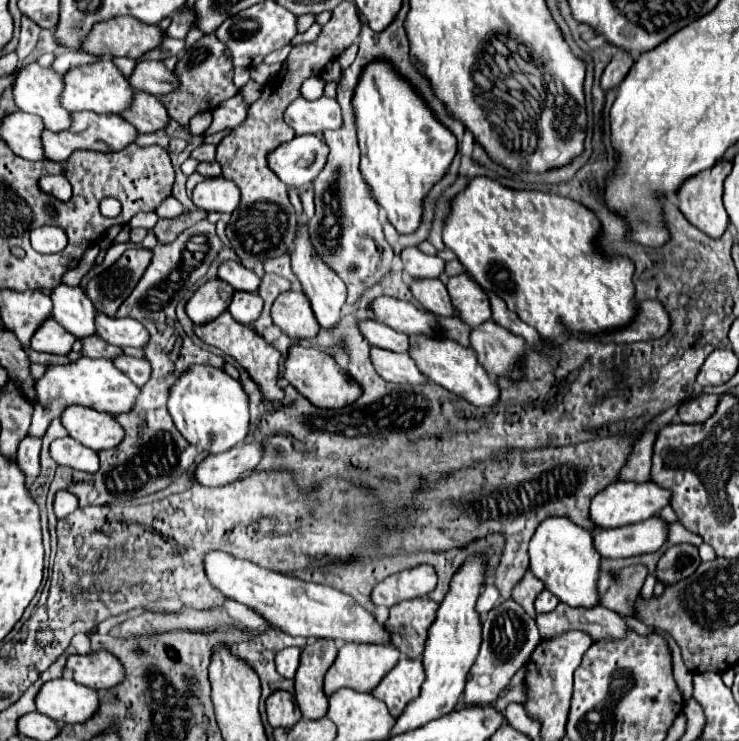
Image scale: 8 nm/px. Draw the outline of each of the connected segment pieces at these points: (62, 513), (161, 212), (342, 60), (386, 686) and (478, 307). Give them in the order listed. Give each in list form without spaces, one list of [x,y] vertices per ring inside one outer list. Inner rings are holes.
[[[58,492],[56,500],[54,500],[54,514],[58,520],[66,518],[68,514],[72,514],[78,508],[76,504],[76,496],[72,496],[70,492]]]
[[[170,196],[170,200],[166,200],[166,202],[156,210],[156,214],[158,214],[160,218],[176,218],[176,216],[182,214],[182,210],[184,210],[184,206],[182,206],[174,196]]]
[[[351,45],[349,46],[340,56],[338,56],[338,61],[342,70],[347,69],[355,60],[358,53],[358,46]]]
[[[402,656],[398,664],[372,690],[372,694],[388,706],[388,712],[394,718],[398,718],[406,704],[420,694],[422,682],[424,682],[422,660]]]
[[[468,274],[448,278],[446,286],[462,322],[470,326],[480,326],[490,320],[492,312],[490,312],[488,294]]]

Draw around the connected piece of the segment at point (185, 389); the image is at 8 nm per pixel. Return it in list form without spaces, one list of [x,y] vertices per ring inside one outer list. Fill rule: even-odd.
[[[196,366],[184,372],[184,376],[180,376],[180,380],[176,380],[176,384],[172,386],[168,410],[180,434],[192,446],[208,454],[228,452],[230,448],[242,444],[248,436],[248,396],[242,390],[240,382],[220,368]]]

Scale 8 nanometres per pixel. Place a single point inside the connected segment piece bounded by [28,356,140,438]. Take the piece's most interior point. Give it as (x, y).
(98, 384)

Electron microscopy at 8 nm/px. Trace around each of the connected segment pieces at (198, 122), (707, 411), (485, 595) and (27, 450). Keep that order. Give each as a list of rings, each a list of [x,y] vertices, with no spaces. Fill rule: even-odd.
[[[204,112],[204,114],[196,114],[192,120],[190,120],[190,132],[192,134],[204,134],[208,128],[210,128],[212,120],[210,120],[210,112]]]
[[[704,394],[700,398],[694,398],[680,406],[678,420],[684,424],[702,424],[710,416],[714,416],[718,402],[720,402],[720,398],[716,394]]]
[[[486,584],[486,586],[484,586],[484,592],[480,594],[480,598],[478,598],[478,602],[476,602],[476,612],[478,612],[480,616],[484,616],[486,612],[490,612],[490,610],[496,606],[498,598],[500,598],[500,594],[496,592],[496,588],[494,588],[492,584]]]
[[[24,438],[18,448],[16,464],[24,472],[28,486],[40,474],[40,448],[42,448],[42,440],[32,440],[32,438]]]

